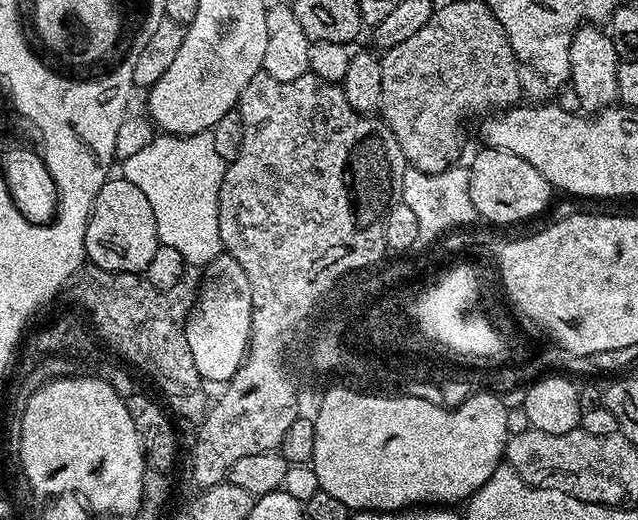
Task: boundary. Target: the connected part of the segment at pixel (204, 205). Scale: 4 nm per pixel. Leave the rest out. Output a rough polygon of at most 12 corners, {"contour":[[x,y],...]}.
{"contour":[[212,133],[157,136],[120,173],[190,267],[222,253]]}

